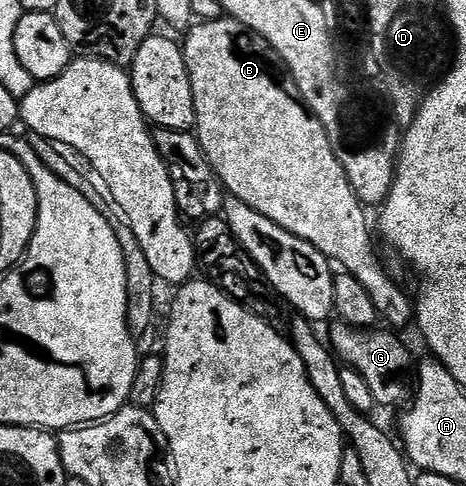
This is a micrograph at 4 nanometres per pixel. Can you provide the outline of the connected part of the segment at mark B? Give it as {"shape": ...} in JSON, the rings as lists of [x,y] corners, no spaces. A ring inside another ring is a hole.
{"shape":[[[232,18],[202,20],[194,23],[192,27],[184,33],[184,36],[183,51],[185,61],[187,62],[187,74],[191,80],[191,98],[195,98],[195,122],[197,123],[195,135],[198,142],[203,146],[203,154],[207,154],[207,162],[211,162],[214,177],[223,185],[224,191],[228,193],[228,195],[234,196],[237,200],[247,202],[247,206],[259,210],[259,214],[271,218],[271,222],[283,226],[283,230],[295,234],[295,238],[303,238],[303,242],[311,242],[311,246],[315,246],[315,250],[319,250],[329,261],[336,262],[338,265],[341,263],[341,268],[344,269],[346,273],[353,275],[362,283],[363,288],[367,290],[367,294],[374,300],[378,317],[380,317],[382,321],[385,319],[386,322],[389,323],[386,325],[388,325],[390,329],[402,330],[401,328],[407,327],[408,324],[410,327],[415,320],[415,306],[411,301],[411,296],[408,296],[408,294],[385,273],[385,268],[381,265],[381,260],[377,257],[376,250],[373,249],[373,236],[369,233],[369,220],[365,217],[365,212],[367,212],[366,205],[362,204],[361,199],[351,190],[351,182],[347,182],[347,174],[343,170],[339,158],[335,158],[335,150],[331,150],[331,142],[327,138],[327,134],[323,130],[319,118],[315,118],[313,113],[305,107],[299,94],[299,86],[288,68],[282,64],[277,51],[275,51],[258,32],[249,31],[248,28],[244,28],[240,22]]]}

